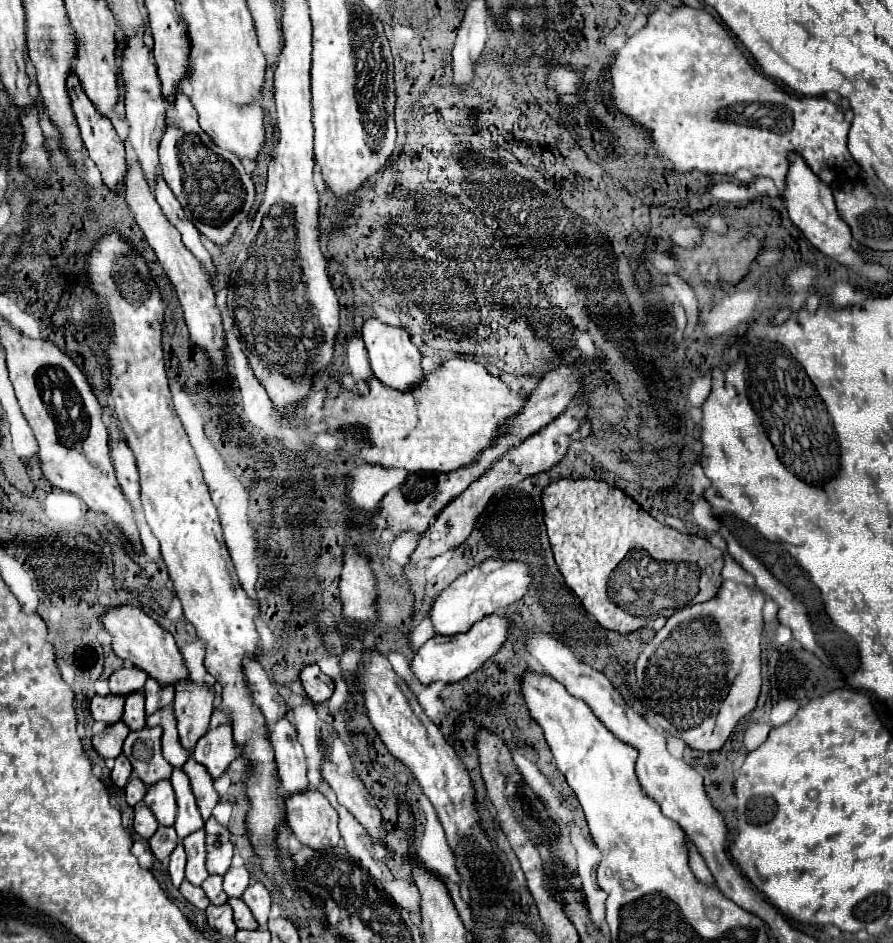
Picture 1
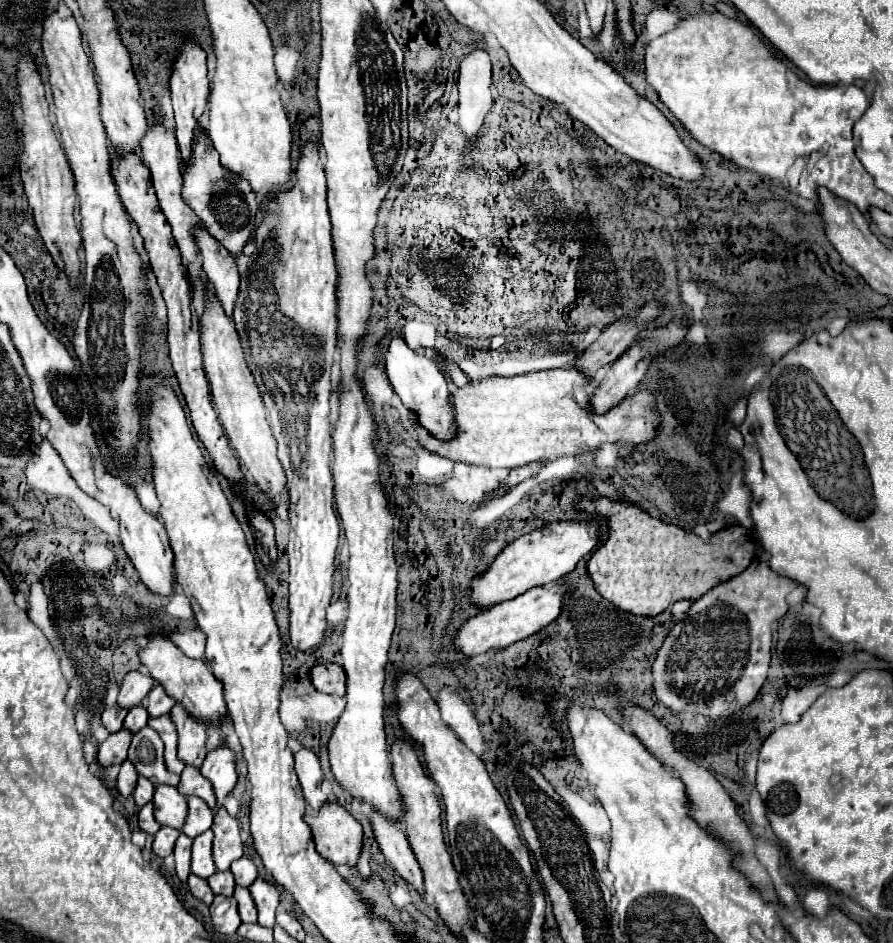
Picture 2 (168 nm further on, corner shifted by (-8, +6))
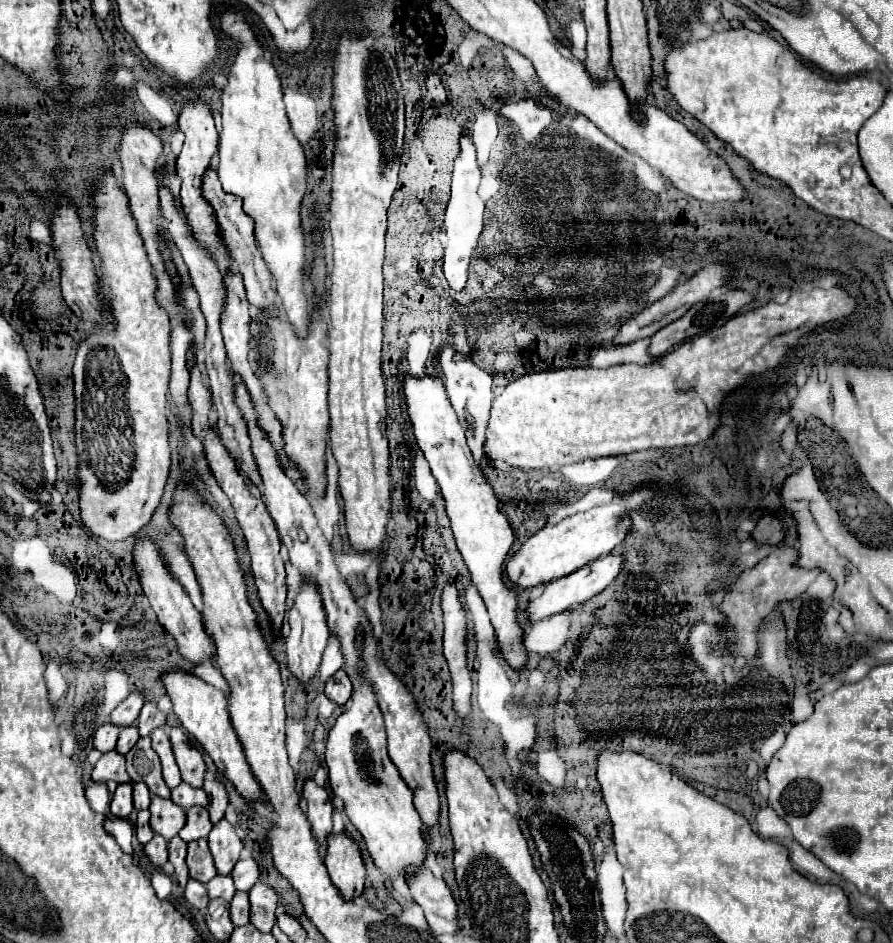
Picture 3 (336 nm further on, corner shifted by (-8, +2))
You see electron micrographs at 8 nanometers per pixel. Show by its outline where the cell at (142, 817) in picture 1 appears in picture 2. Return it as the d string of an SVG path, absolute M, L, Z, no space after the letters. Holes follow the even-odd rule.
M151 802L145 804L145 806L139 810L137 818L139 818L139 828L145 830L147 834L155 834L155 832L161 828L161 824L159 824L159 822L155 820L155 816L153 816L153 804L151 804Z

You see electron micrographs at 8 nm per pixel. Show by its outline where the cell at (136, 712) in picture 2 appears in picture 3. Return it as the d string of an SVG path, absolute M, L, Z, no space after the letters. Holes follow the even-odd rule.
M135 726L121 728L121 730L119 730L119 740L117 740L115 750L117 750L119 754L127 754L127 752L135 746L135 742L137 742L137 740L139 740L139 732L137 732L137 728L135 728Z

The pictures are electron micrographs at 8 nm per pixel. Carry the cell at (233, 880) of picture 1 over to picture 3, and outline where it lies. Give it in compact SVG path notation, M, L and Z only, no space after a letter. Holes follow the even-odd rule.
M247 858L247 860L239 860L231 872L231 878L235 882L235 888L237 890L243 890L243 892L249 892L251 886L259 880L259 868L257 868L257 862L253 858Z

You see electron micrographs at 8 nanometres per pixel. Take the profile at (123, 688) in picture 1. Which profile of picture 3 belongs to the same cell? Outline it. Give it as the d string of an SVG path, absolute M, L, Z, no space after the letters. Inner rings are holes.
M131 692L129 698L125 698L109 716L109 722L115 726L131 726L139 718L139 712L143 708L143 694Z

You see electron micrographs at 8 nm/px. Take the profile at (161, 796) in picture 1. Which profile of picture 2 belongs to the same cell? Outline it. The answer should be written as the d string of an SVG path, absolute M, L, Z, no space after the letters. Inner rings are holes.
M159 784L155 788L155 818L161 826L181 828L187 818L187 798L175 788L167 784Z

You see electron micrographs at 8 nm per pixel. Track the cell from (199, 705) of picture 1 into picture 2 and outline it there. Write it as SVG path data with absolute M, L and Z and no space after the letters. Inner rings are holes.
M177 702L171 708L171 718L177 726L177 734L179 734L179 758L185 764L193 764L193 766L201 766L207 754L205 742L207 742L207 724L195 720L185 706L181 706L181 702Z

